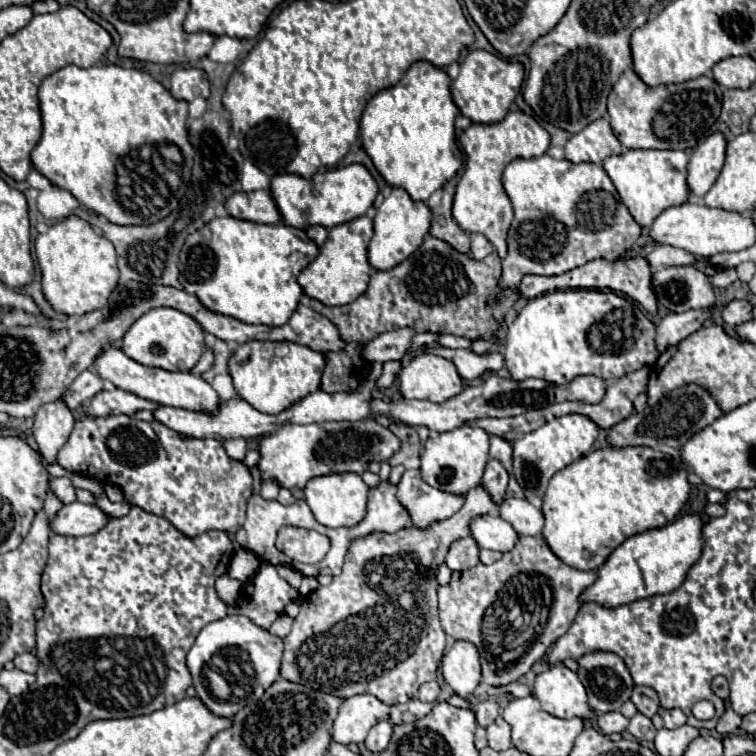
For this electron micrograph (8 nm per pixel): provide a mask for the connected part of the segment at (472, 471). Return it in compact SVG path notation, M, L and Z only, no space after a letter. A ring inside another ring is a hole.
M462 425L458 429L430 437L420 455L422 459L420 475L434 489L440 489L452 495L466 495L470 489L480 485L480 479L484 475L484 467L488 461L488 447L490 447L488 433L484 429L470 427L470 425Z

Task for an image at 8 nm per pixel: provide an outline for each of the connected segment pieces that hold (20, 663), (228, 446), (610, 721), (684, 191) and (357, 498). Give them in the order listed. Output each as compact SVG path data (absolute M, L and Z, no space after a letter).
M22 653L22 655L18 655L18 657L14 659L14 665L16 665L18 669L26 671L26 673L36 673L36 669L38 669L38 659L36 659L36 655L32 655L32 653Z
M236 437L236 439L226 439L222 441L226 453L232 457L232 459L238 459L242 461L244 459L244 453L246 453L246 439L242 437Z
M614 711L614 713L602 713L602 715L598 715L596 725L606 735L610 735L610 733L622 733L628 727L628 719L622 713L618 713L618 711Z
M624 149L620 155L612 155L604 159L604 171L608 173L608 177L612 179L622 203L628 207L630 215L636 219L636 223L640 227L650 227L654 223L654 219L670 209L672 205L682 205L688 201L690 197L690 187L688 187L688 155L684 151L658 151L658 149Z
M342 473L334 477L314 477L308 481L304 495L316 521L324 527L354 527L366 517L368 485L356 473Z

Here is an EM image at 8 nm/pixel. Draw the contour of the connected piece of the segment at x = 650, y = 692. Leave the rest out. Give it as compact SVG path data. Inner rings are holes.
M638 685L632 693L632 703L638 707L640 713L644 713L646 717L652 717L660 707L660 697L652 687Z

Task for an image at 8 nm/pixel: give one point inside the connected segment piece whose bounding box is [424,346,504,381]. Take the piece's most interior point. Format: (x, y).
(470, 365)

